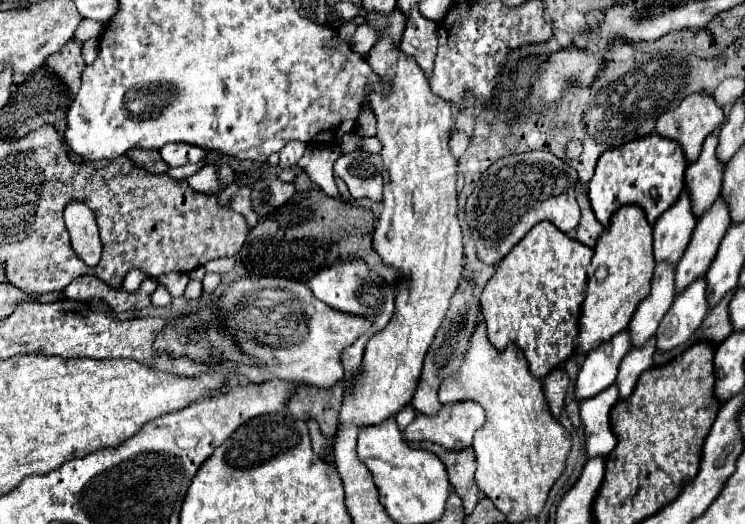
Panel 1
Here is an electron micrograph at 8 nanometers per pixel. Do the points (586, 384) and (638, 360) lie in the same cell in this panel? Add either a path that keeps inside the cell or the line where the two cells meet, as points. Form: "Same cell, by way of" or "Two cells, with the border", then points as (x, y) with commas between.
Two cells, with the border (614, 385), (616, 381), (616, 376), (619, 374), (620, 364), (623, 362), (625, 355), (627, 355), (627, 353), (634, 348)

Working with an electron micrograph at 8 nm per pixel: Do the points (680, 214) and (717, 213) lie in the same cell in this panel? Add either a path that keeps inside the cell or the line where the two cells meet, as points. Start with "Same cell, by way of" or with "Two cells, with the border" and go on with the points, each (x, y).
Two cells, with the border (676, 264), (690, 243), (698, 218)

